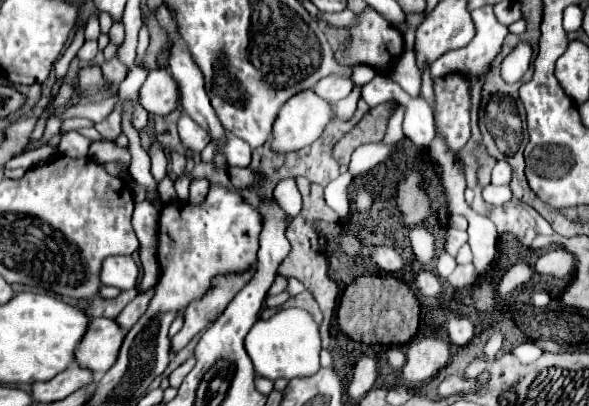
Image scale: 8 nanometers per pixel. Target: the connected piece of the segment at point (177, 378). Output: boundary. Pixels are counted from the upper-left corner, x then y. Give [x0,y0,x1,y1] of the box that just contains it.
[168,358,194,388]

